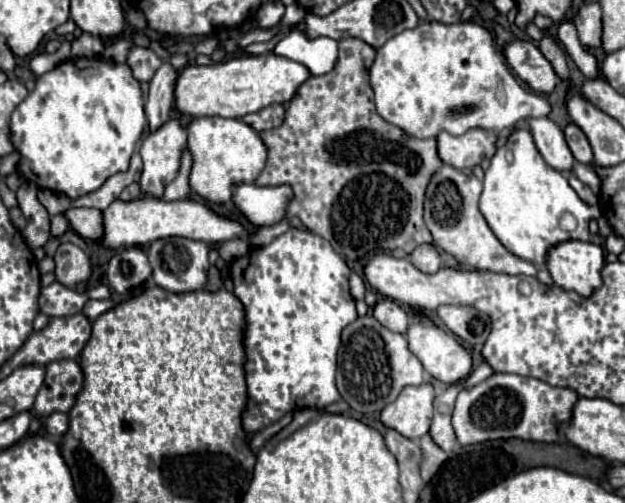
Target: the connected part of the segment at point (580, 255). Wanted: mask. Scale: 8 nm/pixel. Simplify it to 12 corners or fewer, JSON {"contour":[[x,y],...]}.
{"contour":[[567,240],[547,252],[553,282],[589,296],[605,256],[593,242]]}

